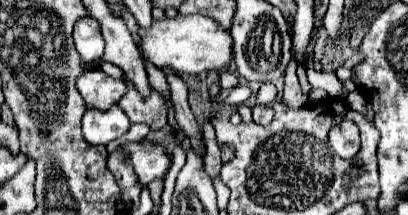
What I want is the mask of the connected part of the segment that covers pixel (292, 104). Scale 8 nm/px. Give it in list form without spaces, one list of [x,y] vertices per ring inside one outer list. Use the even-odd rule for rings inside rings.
[[[292,50],[292,59],[288,64],[285,76],[284,76],[284,89],[282,95],[282,101],[287,107],[291,109],[300,109],[309,103],[307,95],[301,93],[301,87],[299,85],[297,77],[297,63],[294,57],[294,51]]]

